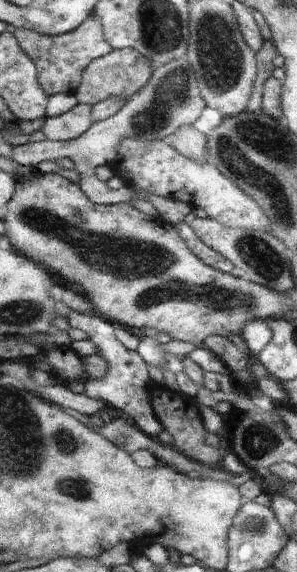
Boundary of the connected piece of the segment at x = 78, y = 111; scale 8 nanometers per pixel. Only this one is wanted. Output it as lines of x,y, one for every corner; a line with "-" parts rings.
77,105
57,117
48,118
40,131
45,134
47,140
67,141
78,138
93,123
90,118
90,107
89,105

